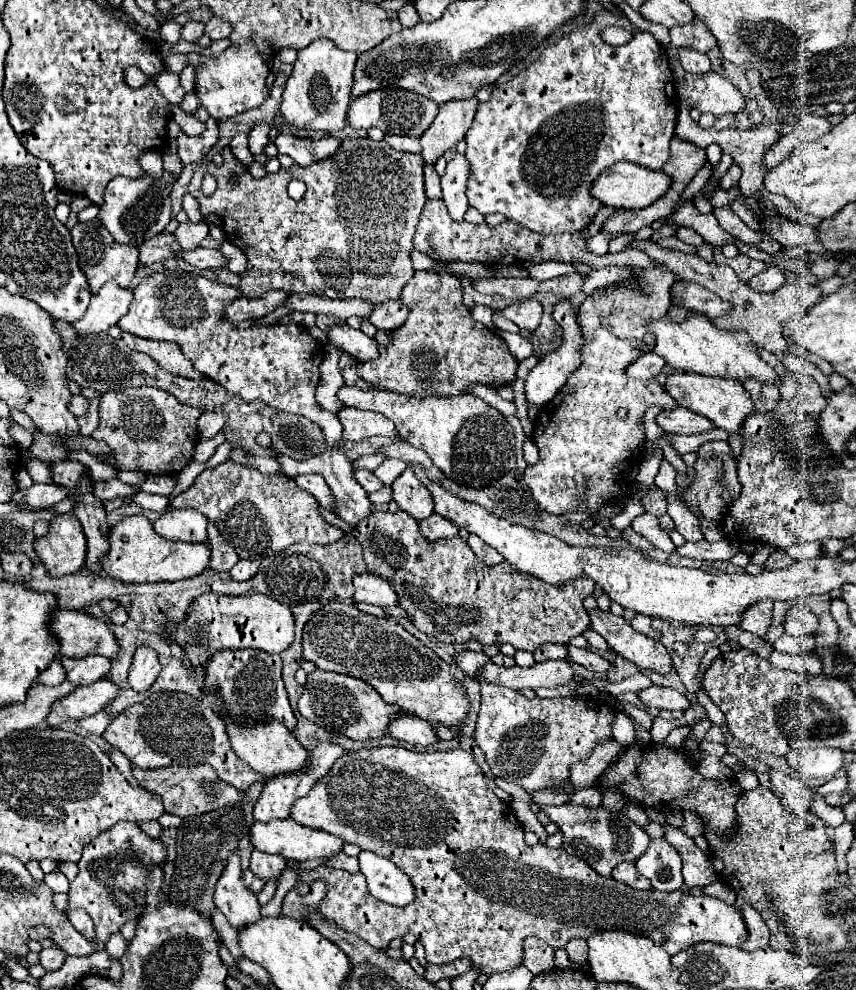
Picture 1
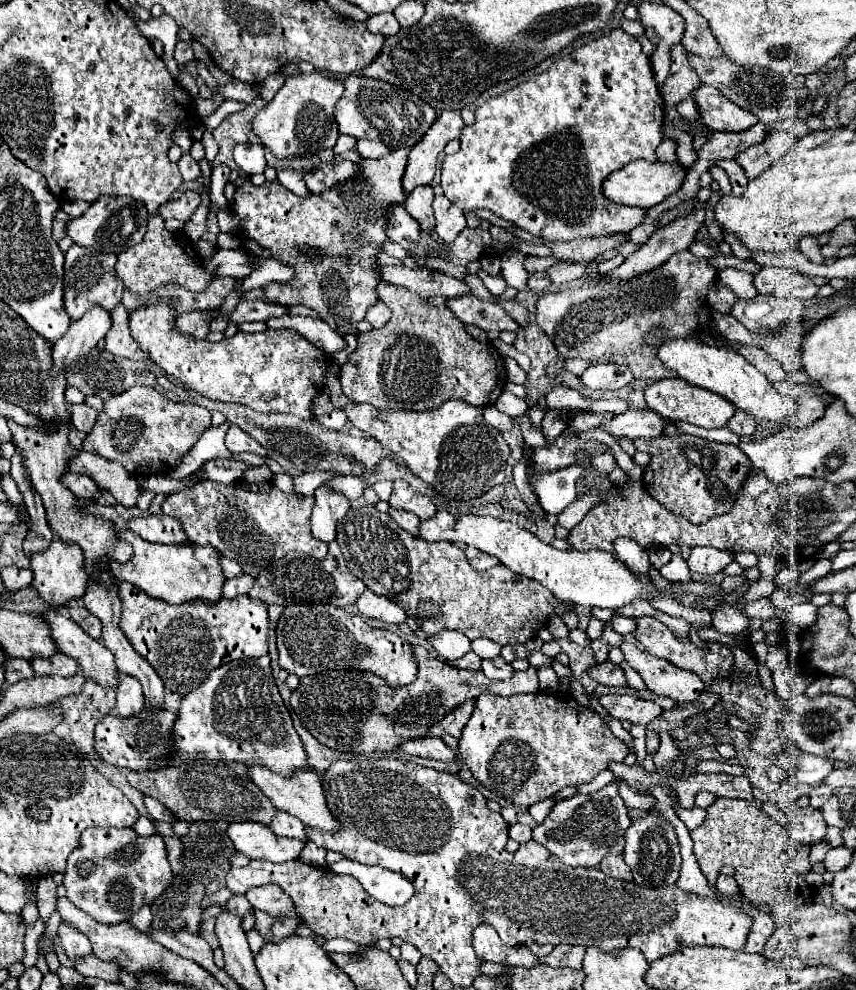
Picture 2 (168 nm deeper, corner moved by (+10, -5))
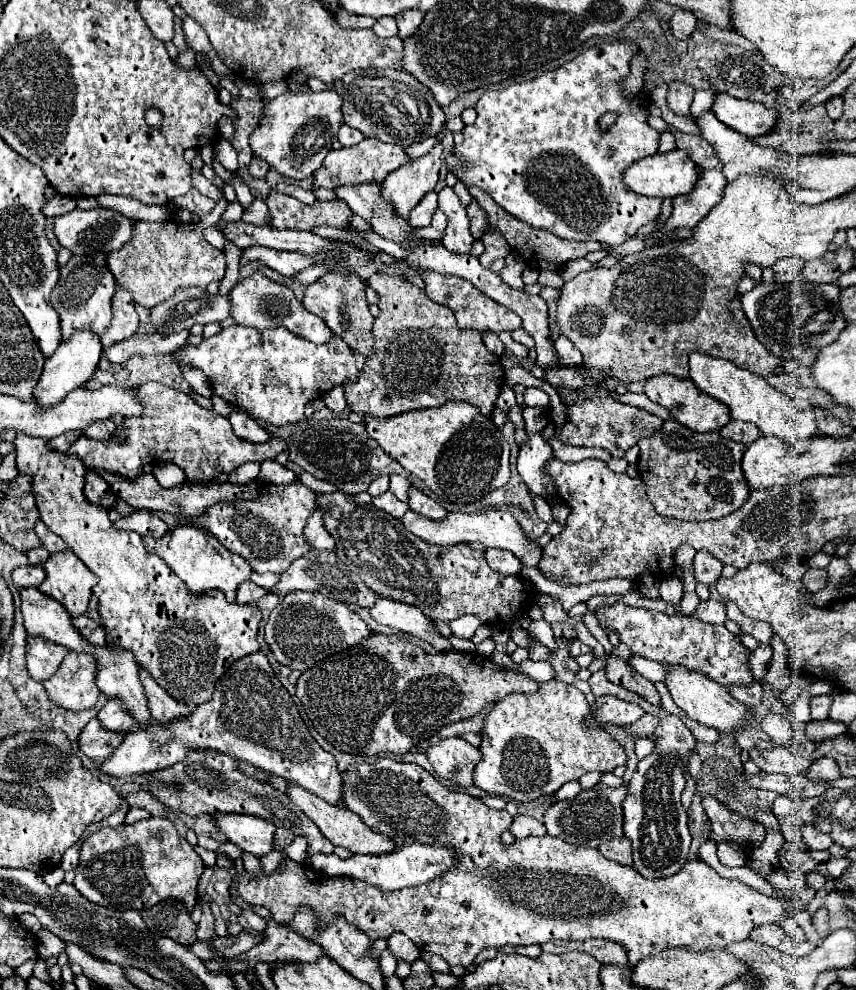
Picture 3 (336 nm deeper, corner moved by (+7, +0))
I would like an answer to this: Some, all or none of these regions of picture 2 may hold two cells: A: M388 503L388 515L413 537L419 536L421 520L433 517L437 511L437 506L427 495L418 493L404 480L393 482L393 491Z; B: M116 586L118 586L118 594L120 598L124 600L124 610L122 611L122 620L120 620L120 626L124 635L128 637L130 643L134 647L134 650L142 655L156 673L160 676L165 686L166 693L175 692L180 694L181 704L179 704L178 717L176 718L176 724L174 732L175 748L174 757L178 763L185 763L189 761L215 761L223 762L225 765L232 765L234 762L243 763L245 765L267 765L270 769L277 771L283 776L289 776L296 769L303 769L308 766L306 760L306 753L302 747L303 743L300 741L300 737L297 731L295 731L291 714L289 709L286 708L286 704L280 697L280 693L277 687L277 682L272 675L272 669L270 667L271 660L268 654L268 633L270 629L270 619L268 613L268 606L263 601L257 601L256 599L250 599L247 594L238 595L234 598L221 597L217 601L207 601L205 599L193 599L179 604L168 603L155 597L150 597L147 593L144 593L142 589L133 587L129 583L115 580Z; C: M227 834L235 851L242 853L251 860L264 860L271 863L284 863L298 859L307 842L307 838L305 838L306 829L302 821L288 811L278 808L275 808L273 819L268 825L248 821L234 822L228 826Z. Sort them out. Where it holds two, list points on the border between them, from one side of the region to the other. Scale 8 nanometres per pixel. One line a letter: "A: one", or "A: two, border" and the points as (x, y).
A: two, border (390, 507), (413, 512), (420, 520)
B: two, border (268, 655), (263, 654), (259, 657), (230, 659), (214, 668), (198, 685), (182, 697)
C: two, border (268, 825), (270, 829), (281, 836), (292, 836), (305, 842)

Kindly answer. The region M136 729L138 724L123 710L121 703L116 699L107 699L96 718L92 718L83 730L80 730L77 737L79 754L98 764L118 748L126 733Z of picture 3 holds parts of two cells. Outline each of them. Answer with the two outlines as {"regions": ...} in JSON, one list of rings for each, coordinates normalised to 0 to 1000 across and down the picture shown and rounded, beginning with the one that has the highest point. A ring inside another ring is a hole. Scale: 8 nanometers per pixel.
{"regions":[[[[125,706],[125,709],[117,714],[112,726],[116,726],[117,734],[121,735],[121,738],[141,741],[161,736],[161,731],[157,729],[153,722],[150,722],[148,718],[144,717],[141,710],[136,706]]],[[[107,725],[97,734],[97,737],[93,737],[92,744],[90,744],[92,762],[105,766],[111,772],[114,772],[129,764],[134,756],[138,756],[146,741],[147,739],[137,741],[134,739],[121,738],[121,735],[117,734],[116,726]]]]}

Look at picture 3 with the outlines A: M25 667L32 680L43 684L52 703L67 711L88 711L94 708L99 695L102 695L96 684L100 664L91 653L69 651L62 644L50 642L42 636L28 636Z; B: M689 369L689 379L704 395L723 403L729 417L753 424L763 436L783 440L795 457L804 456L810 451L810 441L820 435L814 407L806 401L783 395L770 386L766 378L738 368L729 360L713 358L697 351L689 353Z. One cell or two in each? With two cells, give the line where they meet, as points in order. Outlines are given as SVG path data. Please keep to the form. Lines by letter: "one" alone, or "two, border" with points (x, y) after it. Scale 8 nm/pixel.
A: two, border (69, 651), (58, 665), (54, 674), (42, 683)
B: one

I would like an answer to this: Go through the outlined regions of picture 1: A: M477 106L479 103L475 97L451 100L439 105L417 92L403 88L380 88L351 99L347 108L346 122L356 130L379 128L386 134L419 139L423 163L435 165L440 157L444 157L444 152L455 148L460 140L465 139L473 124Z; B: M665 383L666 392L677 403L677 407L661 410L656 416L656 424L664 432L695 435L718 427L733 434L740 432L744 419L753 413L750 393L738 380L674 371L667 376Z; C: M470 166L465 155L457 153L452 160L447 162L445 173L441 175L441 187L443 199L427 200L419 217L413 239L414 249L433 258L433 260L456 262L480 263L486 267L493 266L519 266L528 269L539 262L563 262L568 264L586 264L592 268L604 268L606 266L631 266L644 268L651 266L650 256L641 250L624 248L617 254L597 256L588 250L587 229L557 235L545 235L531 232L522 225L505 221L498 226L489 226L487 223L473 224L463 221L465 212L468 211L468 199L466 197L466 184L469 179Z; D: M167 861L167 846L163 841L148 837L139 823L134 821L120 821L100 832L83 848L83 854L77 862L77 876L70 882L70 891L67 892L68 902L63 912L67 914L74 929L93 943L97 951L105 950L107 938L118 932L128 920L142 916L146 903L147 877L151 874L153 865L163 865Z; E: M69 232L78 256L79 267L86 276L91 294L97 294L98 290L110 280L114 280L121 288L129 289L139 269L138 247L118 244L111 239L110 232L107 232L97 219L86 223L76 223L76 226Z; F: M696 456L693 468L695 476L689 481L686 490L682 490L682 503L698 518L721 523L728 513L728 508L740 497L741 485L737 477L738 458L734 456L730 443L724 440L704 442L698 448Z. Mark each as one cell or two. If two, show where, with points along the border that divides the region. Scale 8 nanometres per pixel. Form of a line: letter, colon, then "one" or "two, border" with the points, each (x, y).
A: two, border (439, 105), (433, 121), (419, 139)
B: two, border (677, 407), (685, 407), (696, 411), (709, 419), (715, 427)
C: two, border (443, 199), (448, 214), (454, 220), (463, 221)
D: two, border (69, 912), (73, 908), (80, 907), (89, 916), (95, 933), (93, 942)
E: one
F: one

